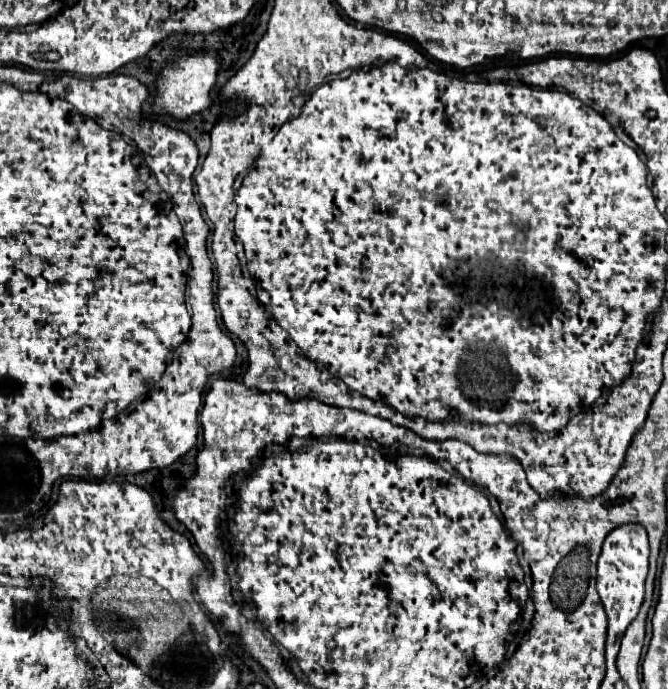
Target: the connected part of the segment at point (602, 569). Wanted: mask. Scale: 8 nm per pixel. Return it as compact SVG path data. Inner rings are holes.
M625 524L625 526L615 528L605 538L605 544L603 544L603 550L601 550L601 556L597 562L596 576L596 589L603 606L605 606L607 620L609 620L607 650L605 650L607 656L617 656L621 638L623 638L627 626L635 620L635 616L643 604L647 572L649 572L649 542L647 542L645 528L641 528L641 524ZM633 560L641 560L641 570L639 570L639 564L635 570Z

